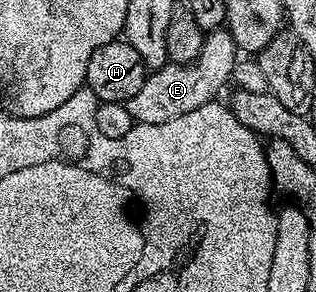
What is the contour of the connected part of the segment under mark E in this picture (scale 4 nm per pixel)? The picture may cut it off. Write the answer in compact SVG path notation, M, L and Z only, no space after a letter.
M225 27L215 28L214 31L205 33L202 41L202 49L197 58L191 64L171 64L166 63L162 68L155 68L149 73L144 82L144 86L140 86L140 90L136 90L136 94L132 94L132 98L125 100L125 106L134 119L135 124L159 124L160 122L172 122L172 118L180 118L180 114L192 114L192 110L196 110L200 106L211 103L215 99L214 96L221 90L225 84L231 83L230 75L236 63L236 45L234 39L230 37L229 31Z

